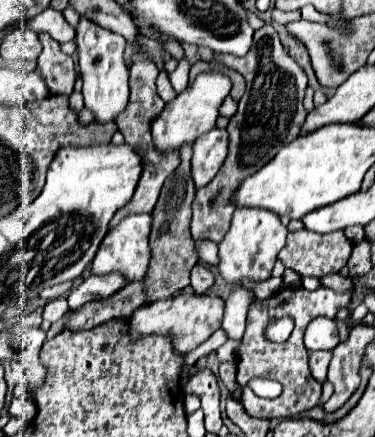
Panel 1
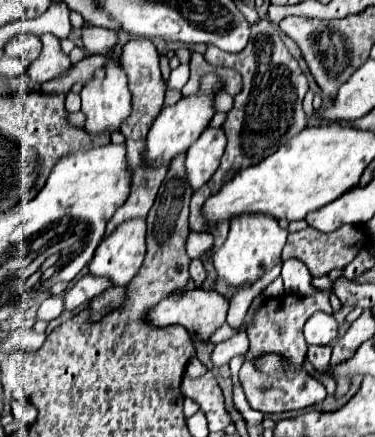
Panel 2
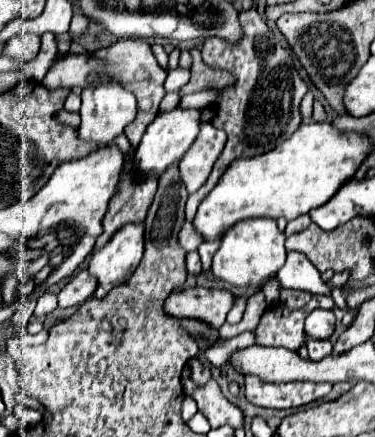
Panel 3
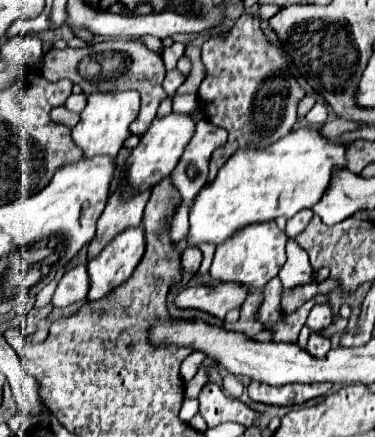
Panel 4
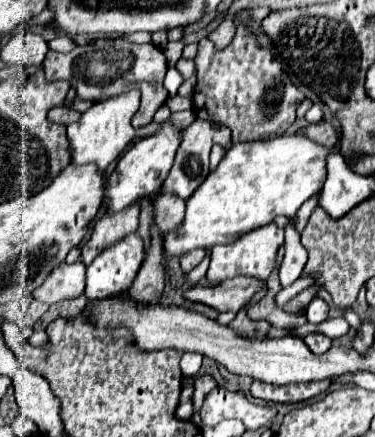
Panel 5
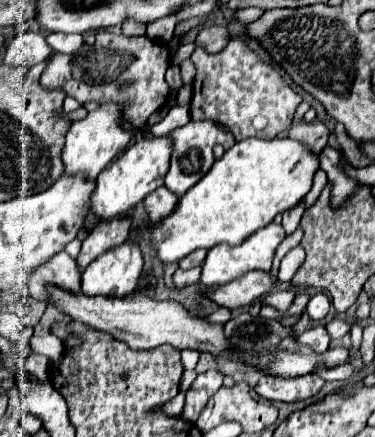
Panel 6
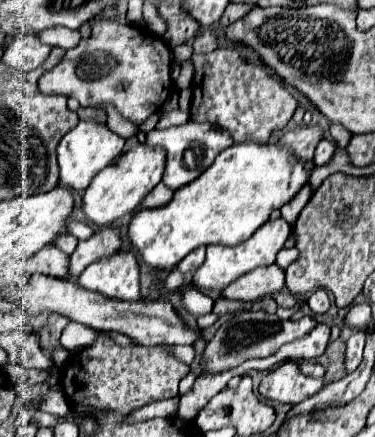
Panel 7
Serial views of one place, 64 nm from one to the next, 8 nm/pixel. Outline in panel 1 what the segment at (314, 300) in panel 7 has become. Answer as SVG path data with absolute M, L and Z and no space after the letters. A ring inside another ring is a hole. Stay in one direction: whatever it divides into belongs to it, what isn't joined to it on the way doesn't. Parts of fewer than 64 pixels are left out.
M316 318L308 324L304 334L304 344L308 350L334 350L340 344L336 322L330 318Z

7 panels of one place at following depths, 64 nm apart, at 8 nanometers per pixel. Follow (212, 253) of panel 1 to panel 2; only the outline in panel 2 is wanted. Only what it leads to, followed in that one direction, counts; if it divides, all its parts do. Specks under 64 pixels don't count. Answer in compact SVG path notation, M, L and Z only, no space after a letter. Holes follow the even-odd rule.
M190 232L186 250L188 250L188 256L190 258L202 258L204 254L210 254L212 252L212 246L214 246L214 238L212 236Z

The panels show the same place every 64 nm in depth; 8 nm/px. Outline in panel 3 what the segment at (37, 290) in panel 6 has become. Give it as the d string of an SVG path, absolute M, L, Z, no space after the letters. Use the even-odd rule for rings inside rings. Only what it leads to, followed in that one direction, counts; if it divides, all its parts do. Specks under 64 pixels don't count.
M80 270L76 276L70 278L70 282L60 290L58 304L60 308L72 308L84 304L96 290L98 280L90 276L88 270Z

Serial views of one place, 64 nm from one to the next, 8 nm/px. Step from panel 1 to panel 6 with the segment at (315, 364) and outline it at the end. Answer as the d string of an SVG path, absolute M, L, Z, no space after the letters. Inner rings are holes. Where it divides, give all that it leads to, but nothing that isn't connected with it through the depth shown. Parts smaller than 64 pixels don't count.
M316 326L316 328L306 330L302 336L298 336L298 340L302 344L308 344L318 354L326 352L330 346L330 338L328 338L328 332L324 326Z

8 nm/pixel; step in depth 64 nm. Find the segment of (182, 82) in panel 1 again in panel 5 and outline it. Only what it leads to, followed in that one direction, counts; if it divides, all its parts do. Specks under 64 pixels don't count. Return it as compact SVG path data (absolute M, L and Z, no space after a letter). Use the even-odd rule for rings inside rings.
M170 68L168 72L166 72L166 78L164 78L164 88L170 92L170 96L172 94L176 94L176 90L180 88L180 84L184 82L184 78L180 76L180 72L176 70L176 68Z

